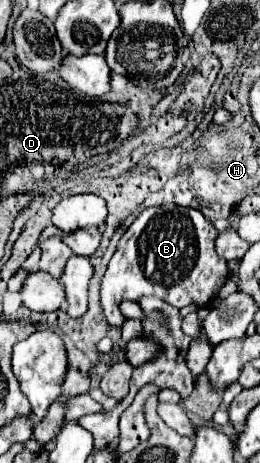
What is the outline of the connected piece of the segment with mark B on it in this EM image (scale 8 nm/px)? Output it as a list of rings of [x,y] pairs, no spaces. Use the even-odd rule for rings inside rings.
[[[161,205],[161,207],[151,207],[145,209],[133,225],[125,231],[125,235],[119,239],[117,251],[109,261],[109,267],[103,275],[101,281],[101,303],[105,317],[109,325],[113,327],[123,327],[125,315],[121,313],[121,303],[127,301],[139,301],[141,297],[159,297],[173,307],[181,309],[185,305],[207,305],[215,297],[215,287],[221,287],[225,279],[229,277],[229,265],[227,261],[217,253],[215,249],[215,239],[219,231],[213,227],[213,223],[197,209],[193,207],[181,207],[181,205]]]

